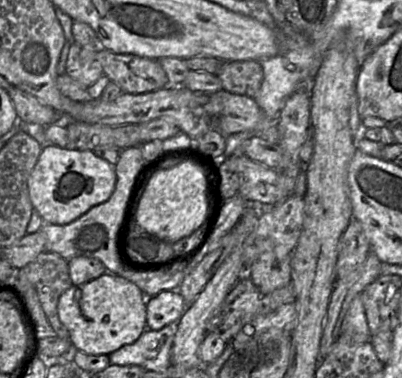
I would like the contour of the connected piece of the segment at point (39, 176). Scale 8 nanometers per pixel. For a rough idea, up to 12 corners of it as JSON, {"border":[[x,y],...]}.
{"border":[[45,146],[28,178],[44,223],[65,225],[112,195],[115,166]]}

